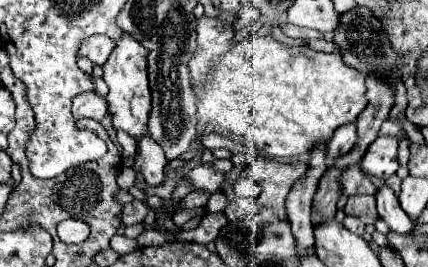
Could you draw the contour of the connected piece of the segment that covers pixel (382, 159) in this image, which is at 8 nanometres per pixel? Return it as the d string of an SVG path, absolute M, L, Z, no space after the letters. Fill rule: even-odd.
M378 137L366 149L366 153L360 161L360 169L366 175L374 175L378 179L388 179L398 169L396 149L398 149L398 137Z

